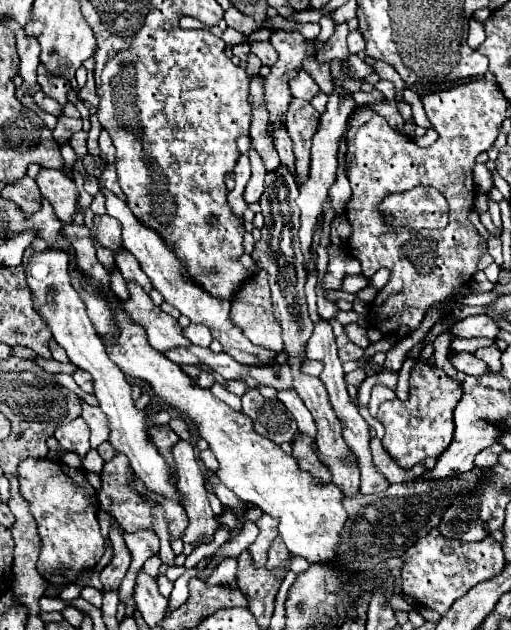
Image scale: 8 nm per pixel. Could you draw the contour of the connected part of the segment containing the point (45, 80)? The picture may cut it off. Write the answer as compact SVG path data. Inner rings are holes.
M39 66L39 68L37 68L37 82L39 82L41 90L43 90L47 96L51 96L53 100L57 100L61 106L67 106L67 104L69 104L67 94L69 94L71 86L69 86L67 80L63 80L63 78L53 78L53 76L47 74L45 66Z

